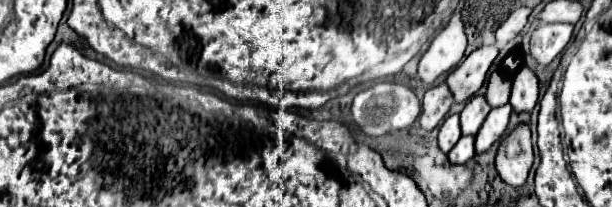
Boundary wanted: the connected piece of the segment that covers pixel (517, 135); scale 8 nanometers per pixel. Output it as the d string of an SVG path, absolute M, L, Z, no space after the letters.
M519 125L499 145L495 157L497 173L511 187L521 187L533 165L533 145L529 125Z

